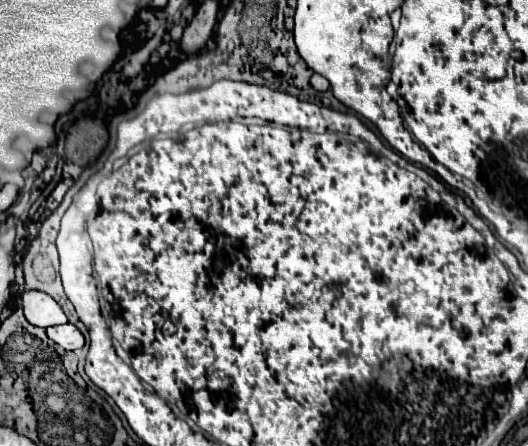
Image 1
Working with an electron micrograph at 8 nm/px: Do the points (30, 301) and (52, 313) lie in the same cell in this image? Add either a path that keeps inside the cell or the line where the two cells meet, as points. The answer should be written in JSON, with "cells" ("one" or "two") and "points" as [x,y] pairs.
{"cells":"one","points":[[41,305]]}

